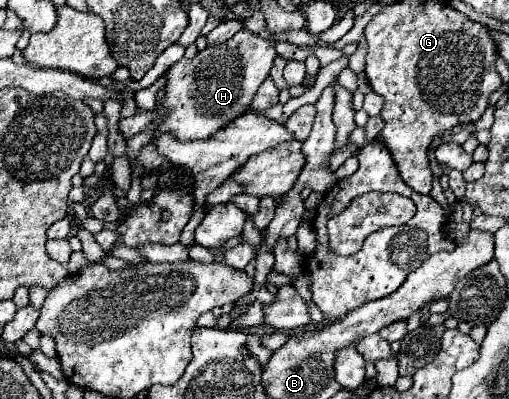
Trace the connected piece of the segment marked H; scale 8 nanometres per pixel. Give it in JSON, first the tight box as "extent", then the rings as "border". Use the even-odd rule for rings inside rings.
{"extent":[119,29,277,173],"border":[[[241,29],[227,43],[217,43],[211,47],[207,45],[203,51],[197,51],[193,59],[183,57],[177,63],[173,63],[165,73],[165,87],[163,87],[165,95],[161,103],[157,103],[155,109],[151,111],[137,107],[133,117],[123,117],[119,121],[121,133],[125,135],[125,139],[131,139],[137,133],[145,131],[151,123],[155,123],[157,111],[163,111],[163,117],[157,123],[151,141],[143,145],[141,151],[137,153],[137,163],[143,167],[143,173],[157,171],[163,165],[169,167],[167,159],[159,155],[155,149],[155,143],[161,135],[169,133],[175,139],[185,139],[185,141],[209,139],[219,129],[227,127],[233,119],[243,115],[249,109],[259,85],[269,77],[269,69],[273,65],[275,55],[277,53],[273,41],[261,39],[259,35]]]}

